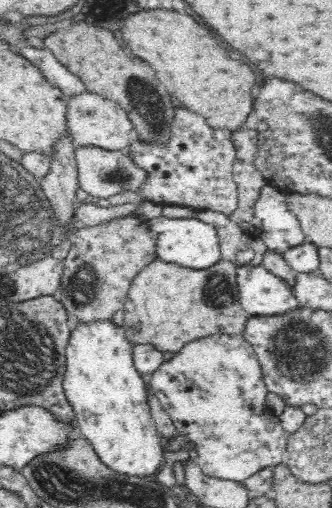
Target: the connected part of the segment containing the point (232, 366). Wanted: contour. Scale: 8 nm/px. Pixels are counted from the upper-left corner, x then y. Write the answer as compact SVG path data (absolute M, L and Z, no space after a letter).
M212 334L212 336L202 336L198 340L189 342L184 345L184 348L166 362L163 362L149 377L148 388L150 394L154 395L160 404L164 407L166 414L174 421L176 428L195 444L195 450L198 453L196 463L208 475L243 482L252 474L256 474L260 468L264 466L275 466L284 463L286 444L290 433L285 431L278 423L278 418L266 406L266 395L269 390L267 381L264 378L264 373L259 363L255 348L251 342L248 342L241 334Z

